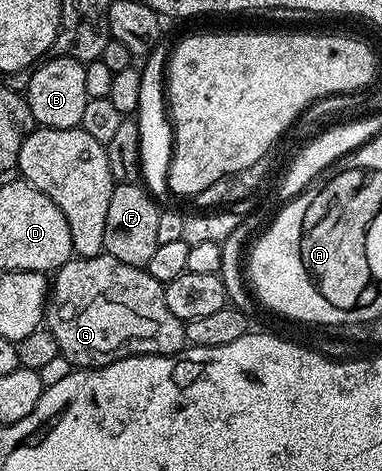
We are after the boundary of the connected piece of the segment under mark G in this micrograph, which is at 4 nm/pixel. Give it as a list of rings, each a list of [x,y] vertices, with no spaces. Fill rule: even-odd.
[[[106,253],[93,257],[92,259],[81,259],[72,257],[64,267],[60,267],[53,275],[53,286],[49,291],[49,299],[54,306],[49,311],[49,330],[53,337],[57,337],[59,354],[64,355],[71,362],[72,368],[90,369],[92,367],[104,367],[107,363],[112,363],[118,359],[128,359],[134,355],[173,355],[178,356],[182,347],[187,343],[187,332],[183,320],[173,317],[169,313],[169,305],[165,305],[165,293],[163,292],[164,284],[159,283],[146,269],[134,267],[125,261],[117,261],[117,257]]]

